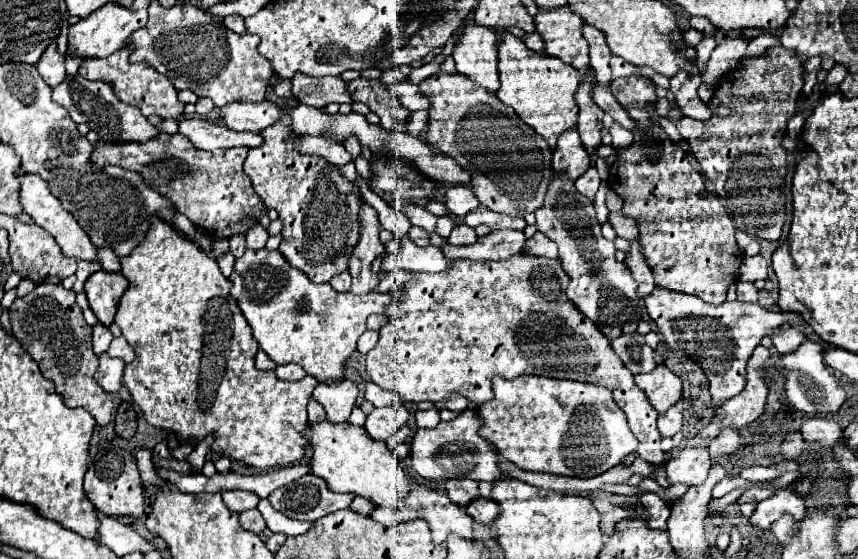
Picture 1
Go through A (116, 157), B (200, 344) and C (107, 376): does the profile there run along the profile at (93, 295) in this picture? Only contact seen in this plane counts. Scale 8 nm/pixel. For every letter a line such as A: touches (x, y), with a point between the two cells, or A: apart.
A: apart
B: touches (122, 293)
C: apart

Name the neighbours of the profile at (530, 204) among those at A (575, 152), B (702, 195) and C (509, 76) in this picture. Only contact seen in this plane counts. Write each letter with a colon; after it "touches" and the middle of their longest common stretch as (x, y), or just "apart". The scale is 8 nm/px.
A: touches (551, 161)
B: apart
C: touches (524, 120)

